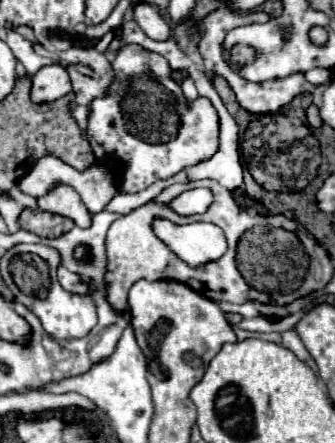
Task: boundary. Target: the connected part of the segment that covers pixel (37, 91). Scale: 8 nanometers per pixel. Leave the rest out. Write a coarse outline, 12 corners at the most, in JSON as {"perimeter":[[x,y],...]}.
{"perimeter":[[62,65],[42,67],[32,77],[34,103],[56,101],[70,91]]}

